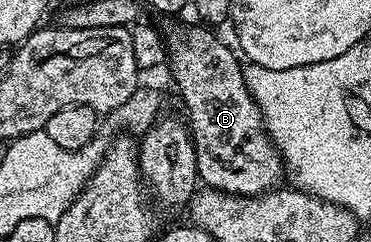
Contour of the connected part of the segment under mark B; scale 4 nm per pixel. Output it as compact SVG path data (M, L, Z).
M196 24L190 29L177 25L167 33L167 69L173 72L189 112L187 128L193 138L200 184L231 195L258 197L282 184L282 162L265 129L260 107L249 93L238 54L229 50L212 28Z

